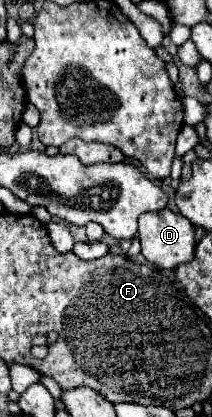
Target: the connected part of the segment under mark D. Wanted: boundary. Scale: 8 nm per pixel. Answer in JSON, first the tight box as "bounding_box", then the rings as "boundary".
{"bounding_box":[138,209,196,269],"boundary":[[[170,209],[142,215],[138,219],[138,237],[142,243],[142,255],[146,257],[146,261],[154,263],[156,267],[176,269],[178,265],[194,259],[194,247],[196,247],[194,225],[190,225],[186,217],[182,217],[180,213],[172,213]]]}

